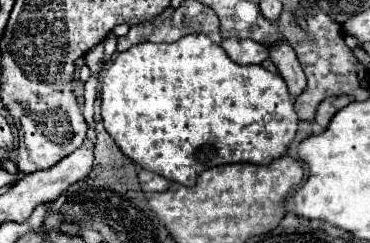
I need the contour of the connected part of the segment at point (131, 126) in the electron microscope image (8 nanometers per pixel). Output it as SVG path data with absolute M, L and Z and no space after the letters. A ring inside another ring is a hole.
M203 33L181 37L175 43L139 43L127 51L119 53L117 59L107 67L103 83L101 83L101 115L103 115L103 123L105 123L107 133L113 137L113 141L119 145L119 149L129 159L139 163L143 169L153 171L153 173L157 173L169 181L181 183L181 185L193 185L201 171L217 167L217 165L227 165L227 163L269 165L273 159L279 159L285 155L285 151L291 145L295 131L297 131L297 113L293 109L293 99L291 99L281 75L271 73L271 71L263 69L261 65L237 65L237 63L233 63L227 57L227 53L217 43L213 43L209 37L205 37Z

